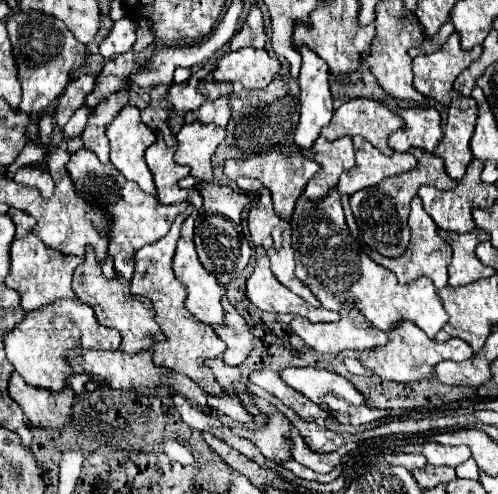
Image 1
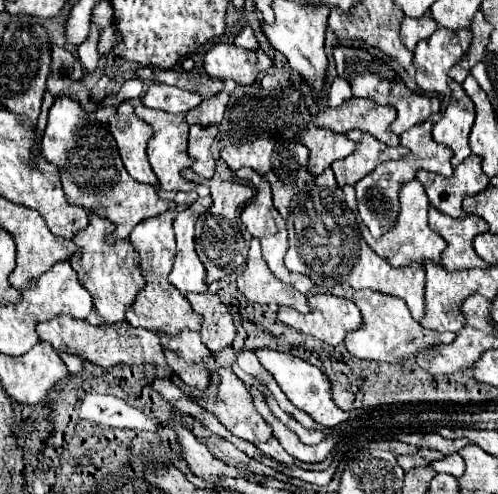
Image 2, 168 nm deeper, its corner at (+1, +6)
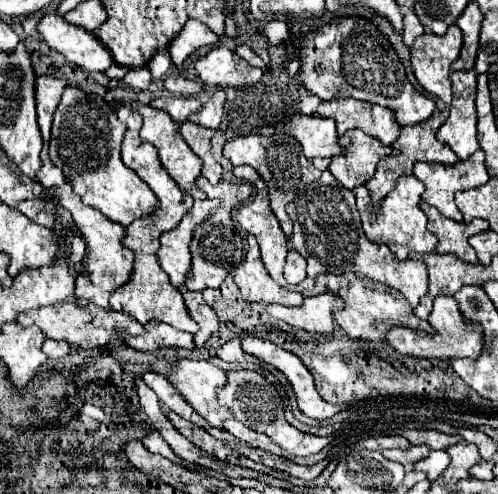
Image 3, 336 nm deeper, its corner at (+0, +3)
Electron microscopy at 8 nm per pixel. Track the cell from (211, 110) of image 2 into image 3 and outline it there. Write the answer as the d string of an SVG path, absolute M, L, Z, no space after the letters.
M217 89L199 109L199 113L191 115L189 121L193 123L199 123L201 127L207 127L207 129L217 129L219 123L221 123L221 117L223 117L223 103L225 103L225 93L223 89Z

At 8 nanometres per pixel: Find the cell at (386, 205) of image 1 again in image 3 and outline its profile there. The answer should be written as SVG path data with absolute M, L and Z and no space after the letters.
M445 107L443 111L435 111L427 121L421 121L421 125L407 125L407 127L401 127L401 135L399 139L391 145L397 155L387 155L383 157L379 163L377 163L377 171L373 175L373 179L367 183L369 191L371 191L371 197L375 203L379 203L393 187L395 187L395 181L401 177L401 175L411 175L413 173L413 165L417 161L427 161L427 163L443 163L443 165L453 165L459 157L455 157L455 151L451 147L447 147L445 143L437 141L435 133L437 129L443 125L443 121L447 119L449 115L449 109Z

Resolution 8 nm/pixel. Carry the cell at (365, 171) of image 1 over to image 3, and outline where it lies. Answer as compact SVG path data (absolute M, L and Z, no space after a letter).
M351 129L341 135L339 145L345 145L345 153L333 157L329 171L345 189L365 185L373 177L379 159L393 153L391 147L361 129Z

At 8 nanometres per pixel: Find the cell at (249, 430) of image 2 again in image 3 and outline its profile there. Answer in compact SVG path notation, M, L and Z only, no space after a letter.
M179 359L167 377L181 391L187 403L191 403L191 407L197 409L213 427L221 427L221 421L231 417L215 397L215 389L225 381L225 371L219 367L209 361Z

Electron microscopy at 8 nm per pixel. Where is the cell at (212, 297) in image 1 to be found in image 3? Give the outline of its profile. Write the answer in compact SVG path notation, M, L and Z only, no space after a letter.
M187 213L181 223L161 235L161 247L157 251L157 261L171 277L171 283L175 287L181 287L185 283L185 277L191 269L191 253L189 253L189 241L193 233L193 221Z

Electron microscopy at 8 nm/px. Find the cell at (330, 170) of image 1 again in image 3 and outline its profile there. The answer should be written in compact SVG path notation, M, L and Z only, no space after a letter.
M297 113L275 124L275 128L281 130L286 123L289 125L289 133L301 143L307 159L335 157L343 151L343 147L337 143L335 121L331 119Z

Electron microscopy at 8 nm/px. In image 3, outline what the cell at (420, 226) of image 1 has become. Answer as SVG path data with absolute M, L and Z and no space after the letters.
M403 175L399 177L395 189L381 199L381 207L373 205L373 199L369 195L369 189L365 185L355 187L356 206L363 221L363 231L371 241L377 243L385 243L395 257L399 259L407 259L409 253L419 253L425 255L429 251L435 249L437 245L437 237L431 235L427 231L427 217L425 213L419 209L419 201L421 201L421 193L423 193L423 185L417 181L415 175Z

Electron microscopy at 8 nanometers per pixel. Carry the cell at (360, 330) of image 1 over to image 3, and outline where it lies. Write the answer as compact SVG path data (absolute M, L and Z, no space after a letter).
M321 293L307 297L301 307L285 307L285 305L269 305L267 311L275 317L285 321L291 327L305 329L319 335L333 333L333 313L343 309L341 297L333 293Z

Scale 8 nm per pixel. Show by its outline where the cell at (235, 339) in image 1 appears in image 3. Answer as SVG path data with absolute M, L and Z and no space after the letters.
M185 285L179 287L179 291L183 293L183 301L187 305L187 313L191 315L191 319L199 325L199 331L193 335L193 341L197 347L201 347L217 329L219 329L219 321L215 311L205 303L201 293L189 291Z

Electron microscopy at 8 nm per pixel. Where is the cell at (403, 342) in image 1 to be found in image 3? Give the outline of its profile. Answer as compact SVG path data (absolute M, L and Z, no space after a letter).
M355 273L339 275L339 291L337 295L345 301L345 309L335 313L337 323L345 329L345 333L353 339L365 339L365 341L385 341L385 331L393 325L403 325L411 329L429 329L429 323L419 319L413 313L413 307L407 303L407 299L397 291L383 283L375 283L371 279L359 277Z

